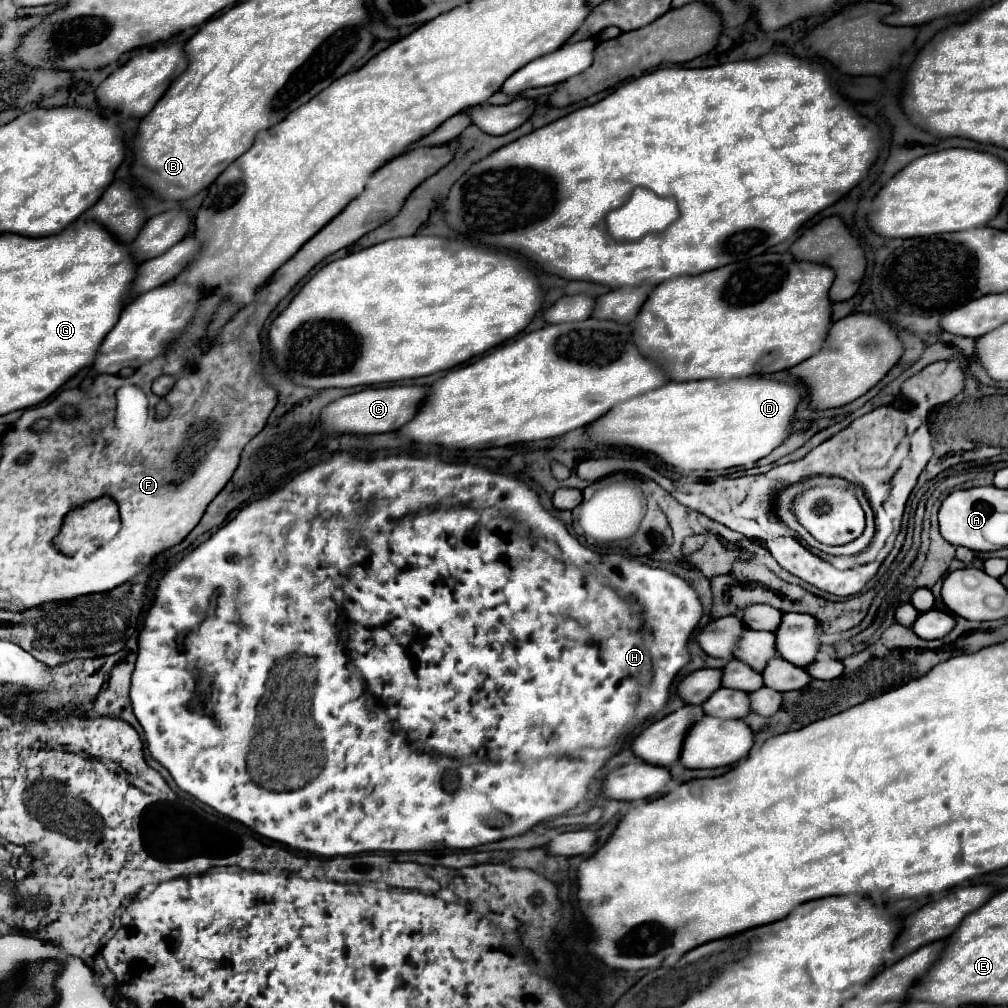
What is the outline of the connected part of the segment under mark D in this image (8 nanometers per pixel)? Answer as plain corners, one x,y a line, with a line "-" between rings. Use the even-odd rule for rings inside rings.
732,378
732,380
696,380
696,382
666,382
664,386
644,392
636,398
616,404
604,416
596,418
588,430
588,440
608,446
630,446
642,452
656,454
662,462
690,472
726,470
734,466
754,464
768,456
790,436
794,410
800,404
804,388
790,386
768,378

